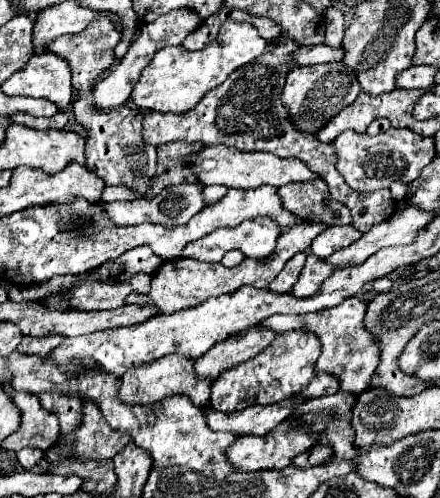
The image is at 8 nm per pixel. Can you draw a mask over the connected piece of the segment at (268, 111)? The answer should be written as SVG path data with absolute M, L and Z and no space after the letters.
M277 37L267 43L267 49L257 59L233 71L221 87L209 91L209 95L205 95L205 99L201 99L201 103L193 111L185 115L159 113L159 111L147 113L145 127L143 127L145 141L153 145L161 145L177 139L183 139L187 143L201 141L205 145L227 145L241 151L269 151L277 157L301 159L313 173L317 173L323 181L327 181L333 199L349 207L353 215L351 225L357 231L367 233L373 225L393 215L393 211L397 209L397 201L391 197L389 189L381 189L375 193L353 191L345 183L345 179L341 179L341 173L335 169L337 163L335 147L325 145L317 141L313 135L295 129L289 117L289 109L281 103L281 91L285 87L287 73L291 71L291 59L293 59L291 55L297 47L299 45L295 39Z

